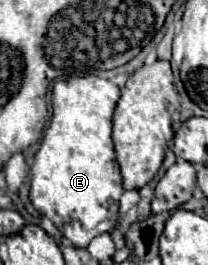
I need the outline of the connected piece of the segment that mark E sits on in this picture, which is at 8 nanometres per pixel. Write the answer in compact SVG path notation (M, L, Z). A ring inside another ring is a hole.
M70 76L52 88L52 120L30 168L30 200L76 246L86 248L90 238L114 230L122 176L112 144L112 114L120 88L98 76Z

